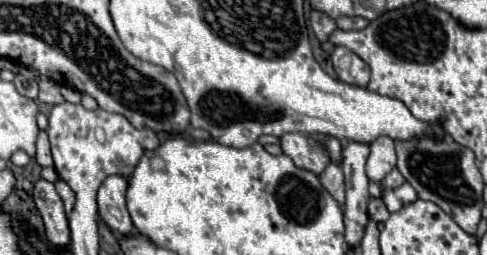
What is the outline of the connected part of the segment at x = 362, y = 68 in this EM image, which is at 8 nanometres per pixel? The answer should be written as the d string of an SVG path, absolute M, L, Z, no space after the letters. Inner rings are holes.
M336 47L332 51L332 65L334 65L336 75L344 83L366 87L370 81L370 67L346 47Z

